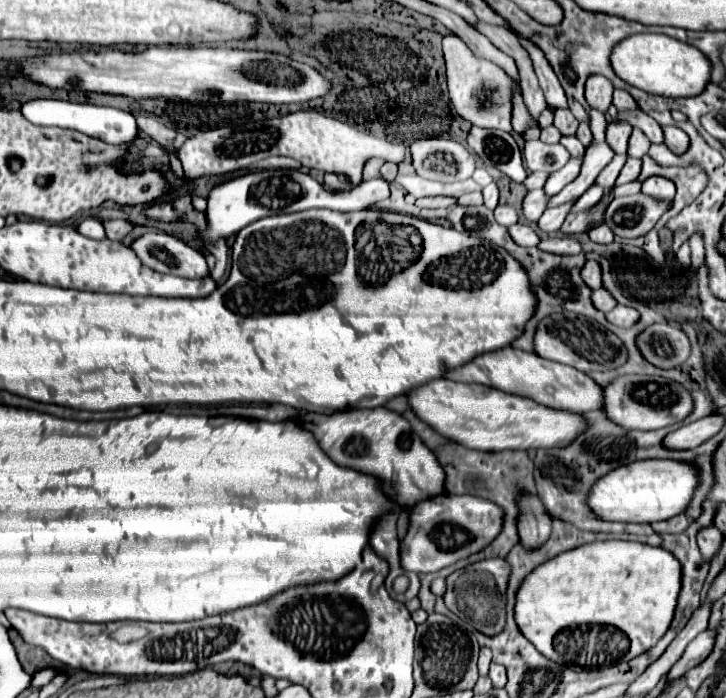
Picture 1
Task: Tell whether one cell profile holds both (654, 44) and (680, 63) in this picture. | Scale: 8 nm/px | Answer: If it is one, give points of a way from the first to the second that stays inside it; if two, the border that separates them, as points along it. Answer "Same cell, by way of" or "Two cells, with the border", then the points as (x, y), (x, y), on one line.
Same cell, by way of (665, 54)

